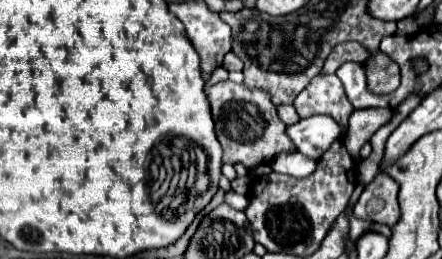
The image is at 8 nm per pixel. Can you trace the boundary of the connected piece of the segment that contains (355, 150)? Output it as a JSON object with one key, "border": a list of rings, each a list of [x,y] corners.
{"border":[[[371,109],[371,111],[353,111],[353,115],[349,117],[349,127],[345,133],[345,147],[349,151],[351,157],[359,159],[359,151],[361,147],[371,139],[371,135],[383,127],[389,119],[391,119],[391,111],[379,111],[379,109]]]}

